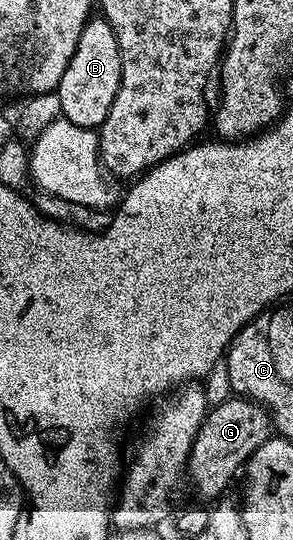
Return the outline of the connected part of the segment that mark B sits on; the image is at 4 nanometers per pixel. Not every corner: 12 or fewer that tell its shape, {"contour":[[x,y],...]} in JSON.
{"contour":[[91,17],[56,91],[61,117],[101,128],[119,88],[120,44]]}

